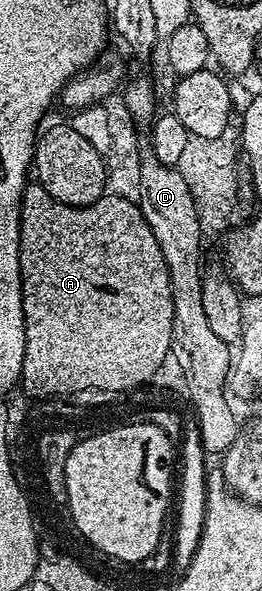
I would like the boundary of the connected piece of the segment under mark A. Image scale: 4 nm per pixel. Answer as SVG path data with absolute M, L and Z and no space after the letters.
M37 183L28 184L19 204L19 273L23 277L23 319L28 323L28 348L26 362L27 389L31 393L63 393L63 390L83 389L83 386L115 389L120 395L152 380L154 372L171 352L173 335L173 291L169 287L169 267L157 239L143 218L136 202L105 195L97 203L78 209L61 203Z

